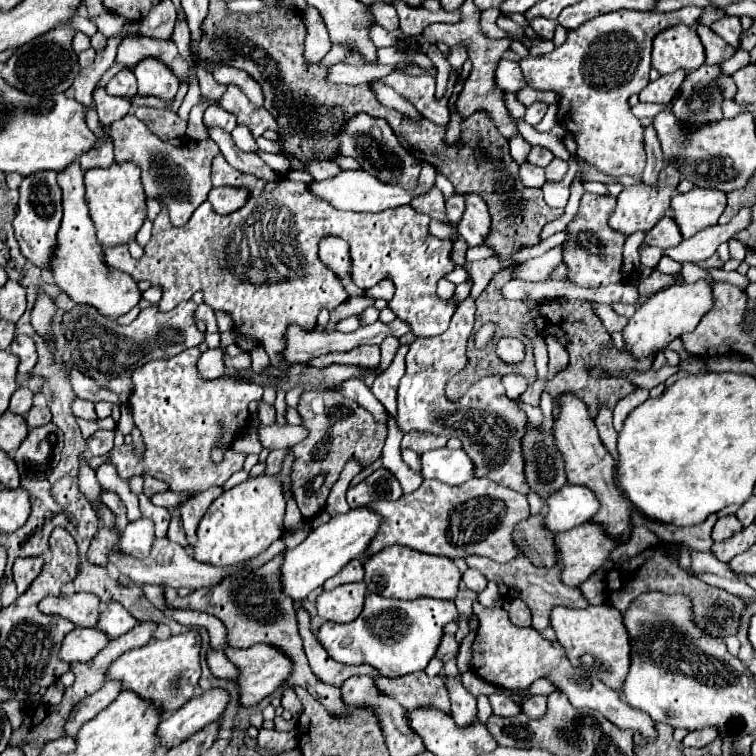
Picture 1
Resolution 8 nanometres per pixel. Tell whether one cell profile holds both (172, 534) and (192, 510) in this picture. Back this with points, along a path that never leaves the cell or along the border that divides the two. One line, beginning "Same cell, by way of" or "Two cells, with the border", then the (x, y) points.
Two cells, with the border (178, 511), (181, 516), (181, 528), (186, 533), (186, 538), (188, 539), (188, 542), (190, 542), (191, 545)

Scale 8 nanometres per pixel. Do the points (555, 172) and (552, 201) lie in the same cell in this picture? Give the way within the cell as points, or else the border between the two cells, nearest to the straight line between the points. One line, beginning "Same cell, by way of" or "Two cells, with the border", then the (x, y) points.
Two cells, with the border (545, 182), (561, 182), (568, 172), (568, 163)

